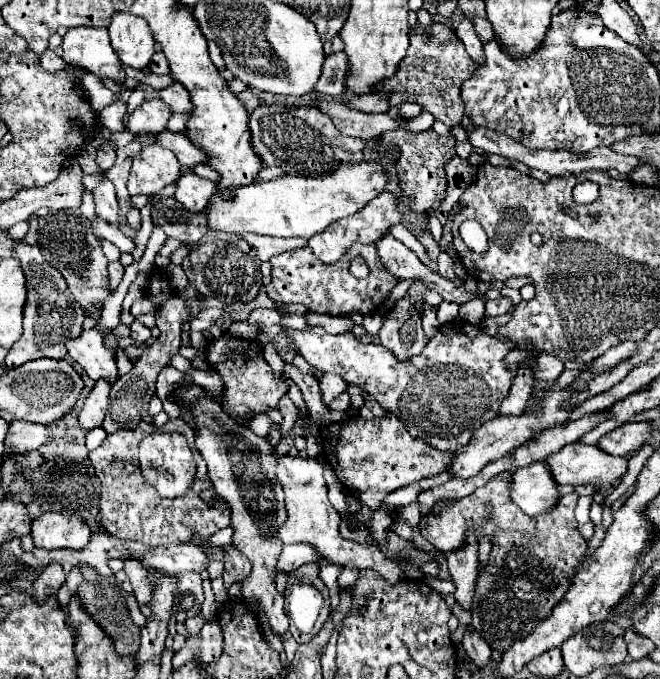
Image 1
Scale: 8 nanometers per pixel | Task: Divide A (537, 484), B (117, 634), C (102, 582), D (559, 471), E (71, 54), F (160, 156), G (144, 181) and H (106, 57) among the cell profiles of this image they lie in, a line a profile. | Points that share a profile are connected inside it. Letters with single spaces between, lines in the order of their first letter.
A
B C
D
E H
F G

